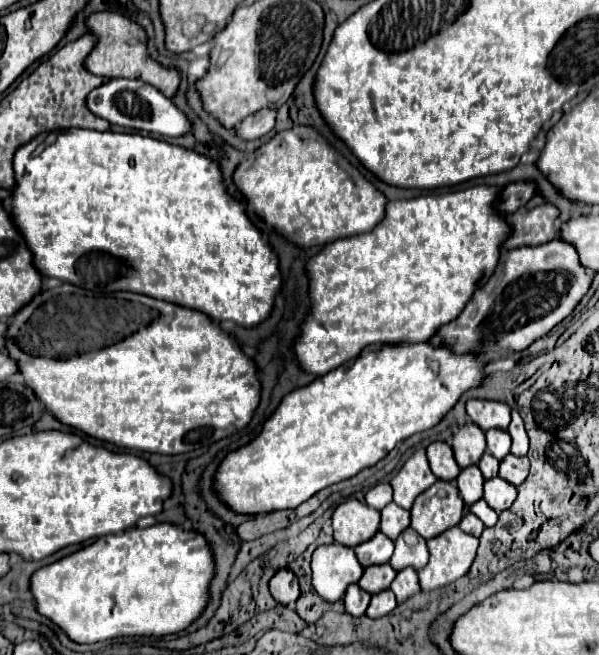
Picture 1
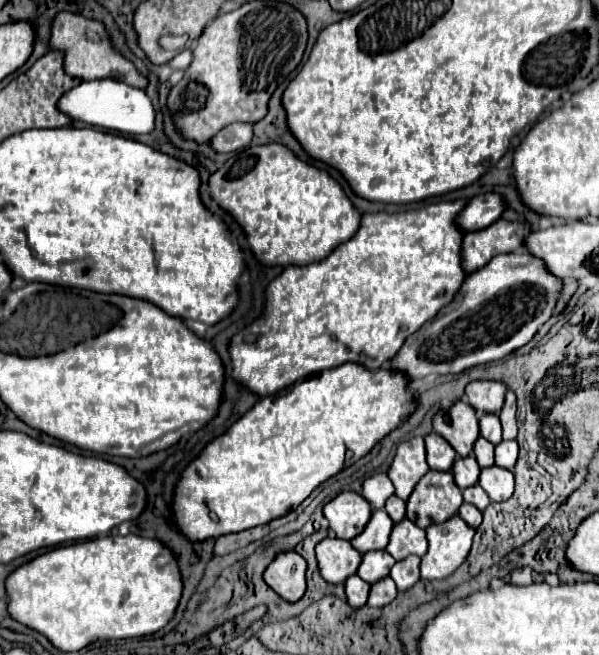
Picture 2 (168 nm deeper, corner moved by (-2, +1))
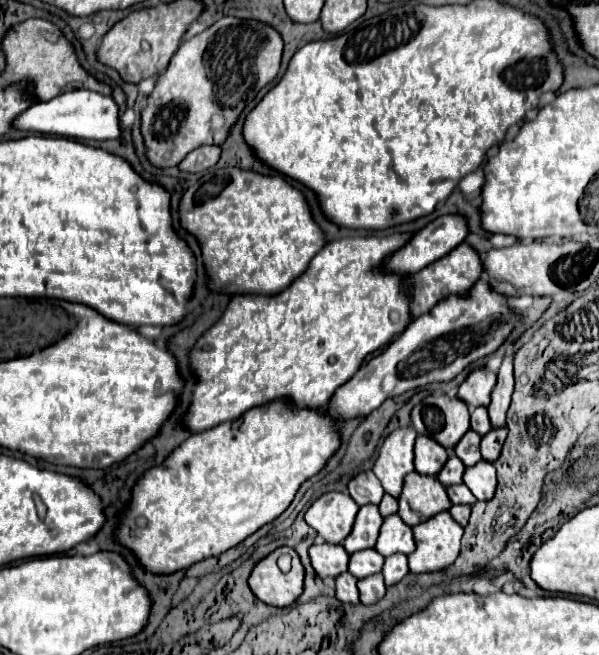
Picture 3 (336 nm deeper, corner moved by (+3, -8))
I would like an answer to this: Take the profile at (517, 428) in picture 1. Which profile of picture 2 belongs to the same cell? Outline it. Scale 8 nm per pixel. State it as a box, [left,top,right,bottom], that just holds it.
[499,391,517,439]

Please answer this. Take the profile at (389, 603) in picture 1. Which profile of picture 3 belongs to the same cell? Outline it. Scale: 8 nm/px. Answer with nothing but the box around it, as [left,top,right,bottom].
[358,574,386,604]

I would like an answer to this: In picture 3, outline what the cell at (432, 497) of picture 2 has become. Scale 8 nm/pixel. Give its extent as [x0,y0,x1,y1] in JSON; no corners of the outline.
[398,472,452,526]

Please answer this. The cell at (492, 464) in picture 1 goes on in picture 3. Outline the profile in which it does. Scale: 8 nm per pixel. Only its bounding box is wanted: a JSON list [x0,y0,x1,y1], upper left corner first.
[454,430,482,466]

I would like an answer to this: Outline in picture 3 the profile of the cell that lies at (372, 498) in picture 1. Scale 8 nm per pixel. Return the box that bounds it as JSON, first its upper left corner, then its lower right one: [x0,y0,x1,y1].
[348,470,384,506]

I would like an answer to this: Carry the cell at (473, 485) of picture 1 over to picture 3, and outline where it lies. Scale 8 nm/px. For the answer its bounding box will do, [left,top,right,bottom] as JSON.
[438,454,464,486]

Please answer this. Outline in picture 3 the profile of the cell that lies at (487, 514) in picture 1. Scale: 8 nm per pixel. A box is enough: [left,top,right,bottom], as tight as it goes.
[446,484,476,504]

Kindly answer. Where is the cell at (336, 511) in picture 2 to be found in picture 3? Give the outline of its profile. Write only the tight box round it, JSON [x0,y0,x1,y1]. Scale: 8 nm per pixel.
[304,492,358,544]

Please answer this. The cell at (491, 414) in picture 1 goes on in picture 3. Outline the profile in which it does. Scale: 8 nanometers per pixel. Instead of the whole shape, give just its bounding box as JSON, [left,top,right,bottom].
[458,366,496,406]

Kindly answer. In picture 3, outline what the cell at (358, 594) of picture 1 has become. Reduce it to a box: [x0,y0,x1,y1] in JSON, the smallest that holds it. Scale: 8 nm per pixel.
[336,572,358,604]

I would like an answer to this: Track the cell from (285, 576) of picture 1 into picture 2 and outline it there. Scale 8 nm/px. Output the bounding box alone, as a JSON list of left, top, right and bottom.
[265,551,307,603]

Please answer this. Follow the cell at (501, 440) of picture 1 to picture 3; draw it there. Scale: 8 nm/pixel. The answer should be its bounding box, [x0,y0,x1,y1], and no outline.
[470,408,492,436]

